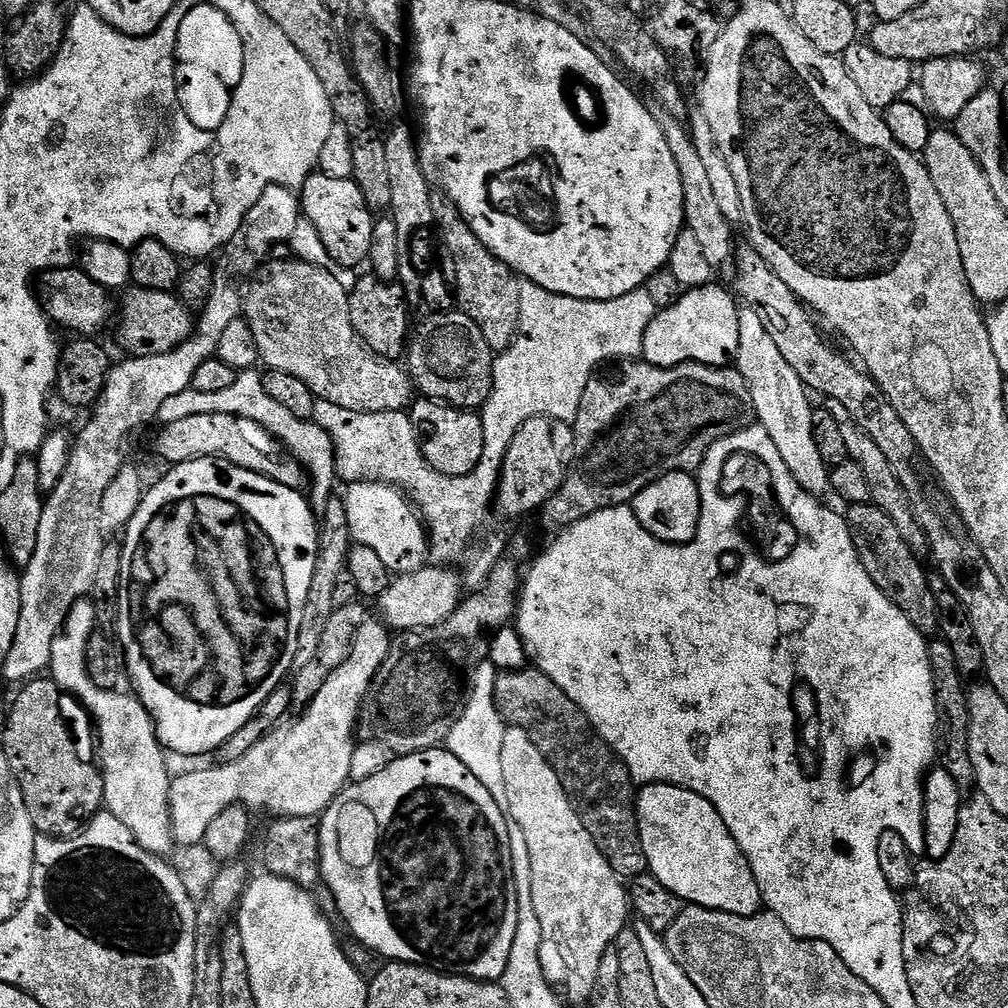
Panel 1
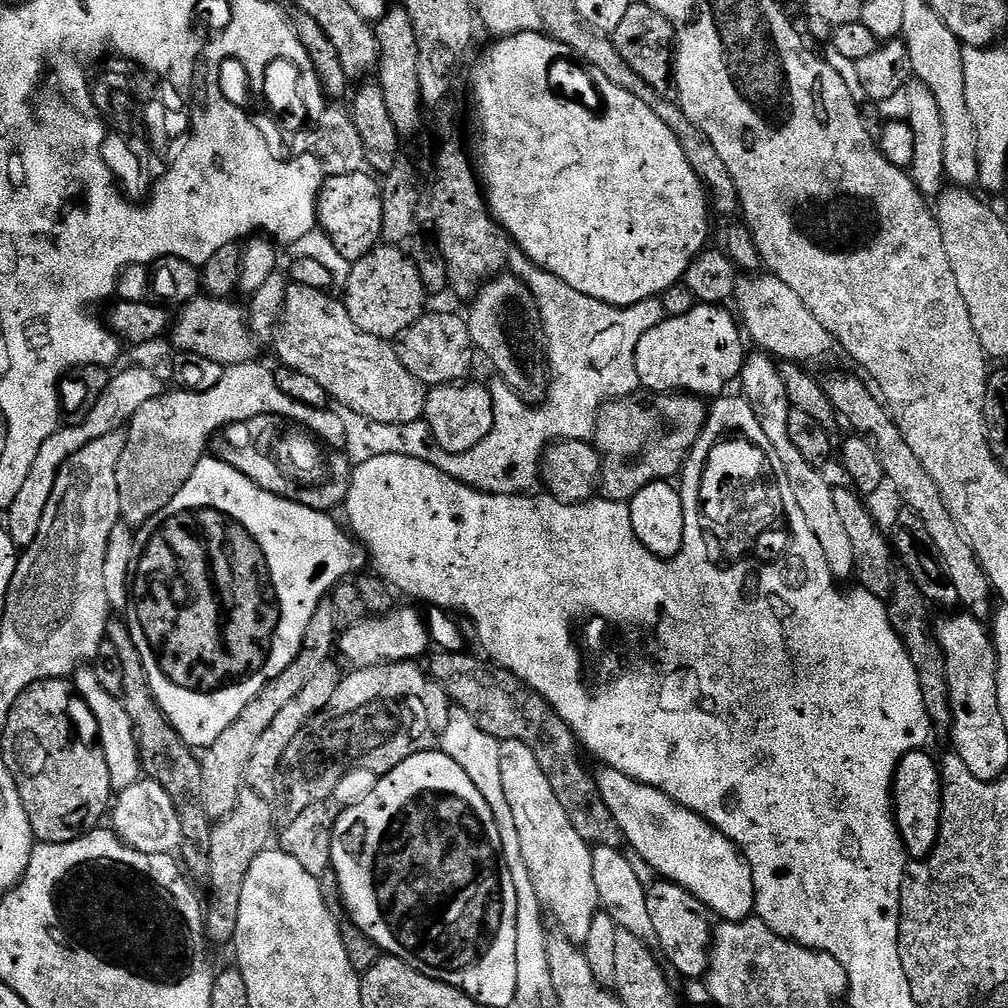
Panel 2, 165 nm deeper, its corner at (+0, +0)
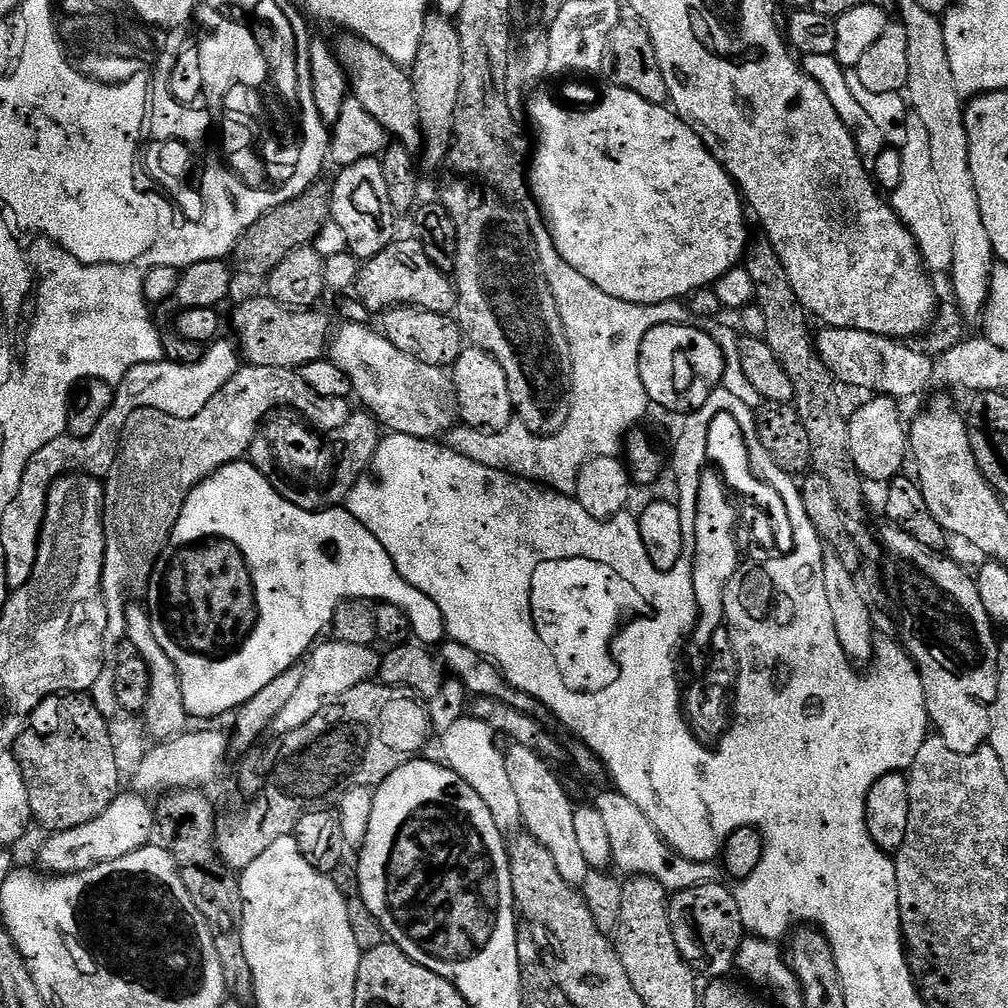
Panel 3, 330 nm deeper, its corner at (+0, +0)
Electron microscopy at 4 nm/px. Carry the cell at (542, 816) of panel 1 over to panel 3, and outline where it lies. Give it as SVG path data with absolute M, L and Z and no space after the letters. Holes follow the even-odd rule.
M512 744L504 752L507 776L510 777L510 786L514 786L514 795L520 803L520 818L523 827L540 842L554 858L554 866L558 866L558 874L566 878L573 886L583 885L588 877L589 866L582 854L578 837L574 831L574 803L568 797L566 789L560 785L555 776L553 765L547 764L534 750L526 750L526 746Z

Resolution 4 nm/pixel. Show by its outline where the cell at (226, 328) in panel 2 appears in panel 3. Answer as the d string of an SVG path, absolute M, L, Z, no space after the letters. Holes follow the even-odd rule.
M267 294L242 301L232 316L232 328L240 335L238 351L241 357L251 366L293 370L321 359L326 352L330 327L328 328L327 314L316 311L320 310L288 308Z

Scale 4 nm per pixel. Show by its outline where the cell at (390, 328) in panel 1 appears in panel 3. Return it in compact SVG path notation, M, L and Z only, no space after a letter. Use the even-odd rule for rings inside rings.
M393 239L376 256L363 261L354 289L358 299L372 314L383 314L389 308L411 306L431 312L451 313L456 306L456 285L449 273L438 270L422 250L419 239Z

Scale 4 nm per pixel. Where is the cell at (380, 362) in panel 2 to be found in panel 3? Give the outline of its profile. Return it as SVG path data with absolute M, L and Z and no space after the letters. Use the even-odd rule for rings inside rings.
M341 323L341 328L331 333L326 344L326 356L350 378L355 399L360 399L365 409L376 417L377 421L389 433L397 432L413 436L419 440L436 440L443 432L452 428L452 423L457 423L458 409L456 406L456 388L452 384L451 375L438 366L426 366L426 362L418 362L418 358L410 358L398 346L391 344L384 337L383 332L367 324Z

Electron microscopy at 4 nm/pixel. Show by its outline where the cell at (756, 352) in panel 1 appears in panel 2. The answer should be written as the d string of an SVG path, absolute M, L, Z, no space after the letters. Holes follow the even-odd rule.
M767 354L755 355L749 355L745 359L744 369L738 377L738 384L744 387L742 395L747 400L748 405L754 410L754 414L766 434L766 438L770 438L770 446L774 446L774 454L778 454L778 462L782 462L782 470L786 470L786 482L790 482L790 499L798 502L798 510L802 510L802 515L806 518L806 526L810 526L814 538L818 538L818 546L822 546L822 554L826 554L826 562L830 566L832 575L840 582L848 579L851 581L856 570L854 550L852 549L850 538L846 534L846 526L842 526L842 518L834 507L833 485L831 483L828 484L827 478L816 469L819 467L813 461L802 458L802 453L799 452L798 446L794 446L794 442L790 442L790 434L788 433L790 405L786 394L786 386L782 386L782 378L780 377L777 361Z

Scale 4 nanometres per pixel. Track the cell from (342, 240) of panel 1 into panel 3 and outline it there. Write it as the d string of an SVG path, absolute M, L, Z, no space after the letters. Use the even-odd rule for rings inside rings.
M376 158L354 162L354 166L339 169L338 175L340 177L332 184L331 219L334 224L336 220L337 226L340 227L340 232L344 235L345 242L348 243L345 244L347 251L351 252L357 260L363 262L369 260L371 256L376 256L382 250L386 250L386 246L394 239L392 227L395 226L397 217L390 206L390 198L386 195L386 177L382 174L380 160Z

